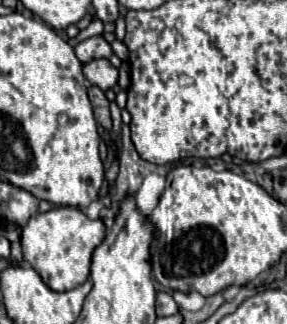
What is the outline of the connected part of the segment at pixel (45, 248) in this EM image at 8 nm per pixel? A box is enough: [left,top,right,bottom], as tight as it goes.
[21,207,105,291]

